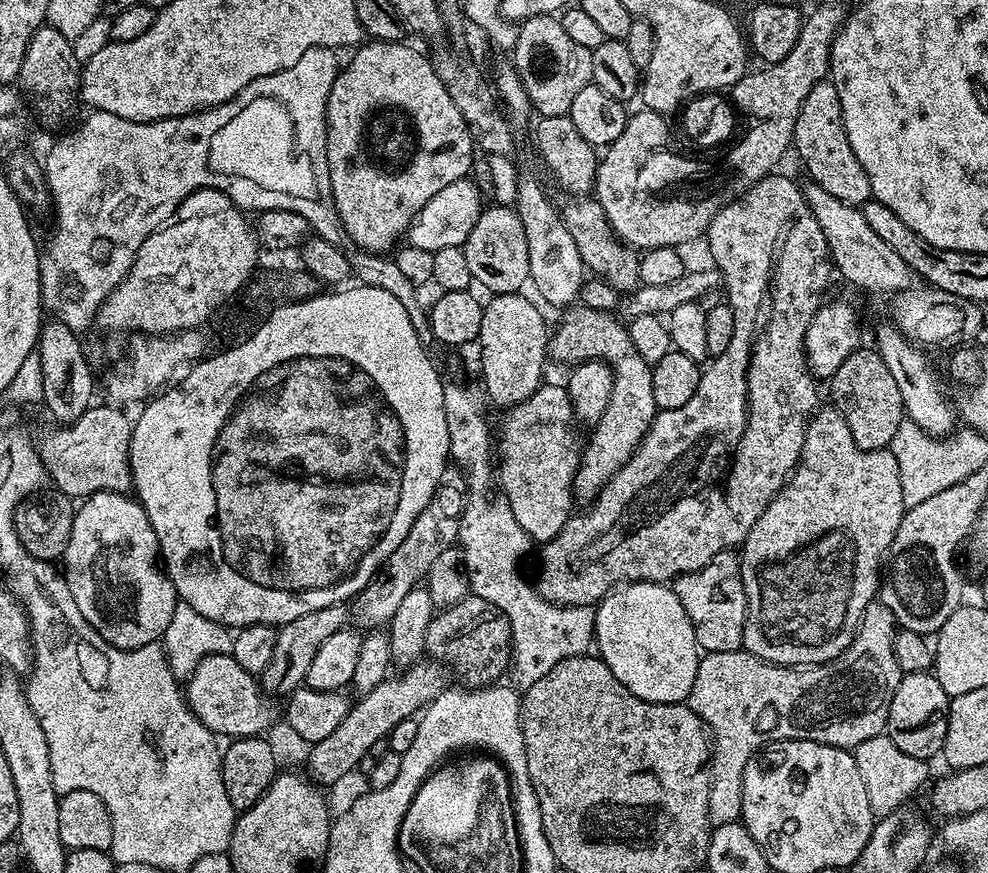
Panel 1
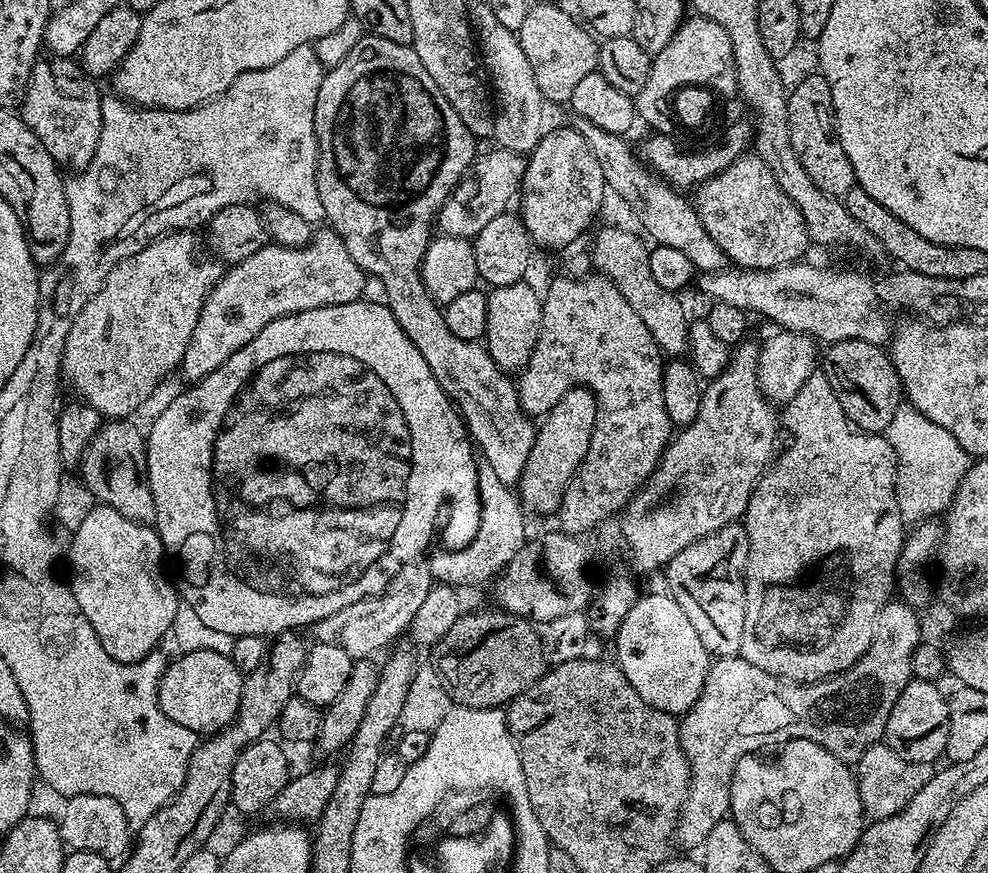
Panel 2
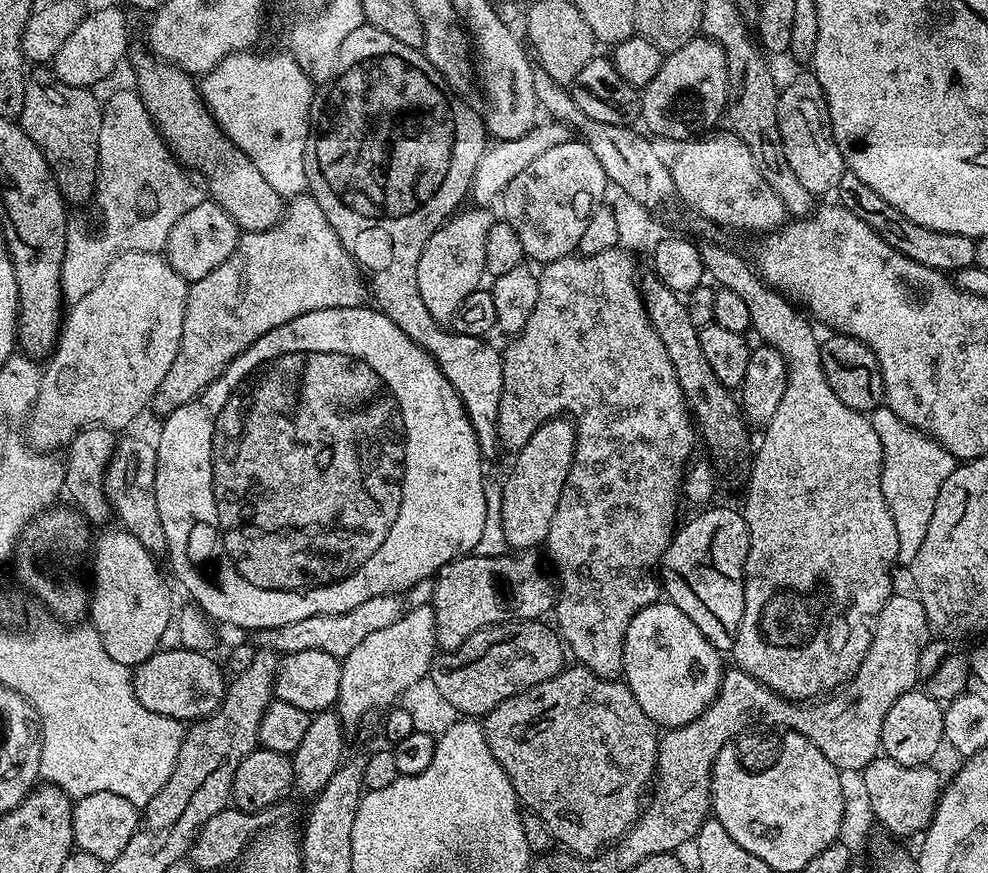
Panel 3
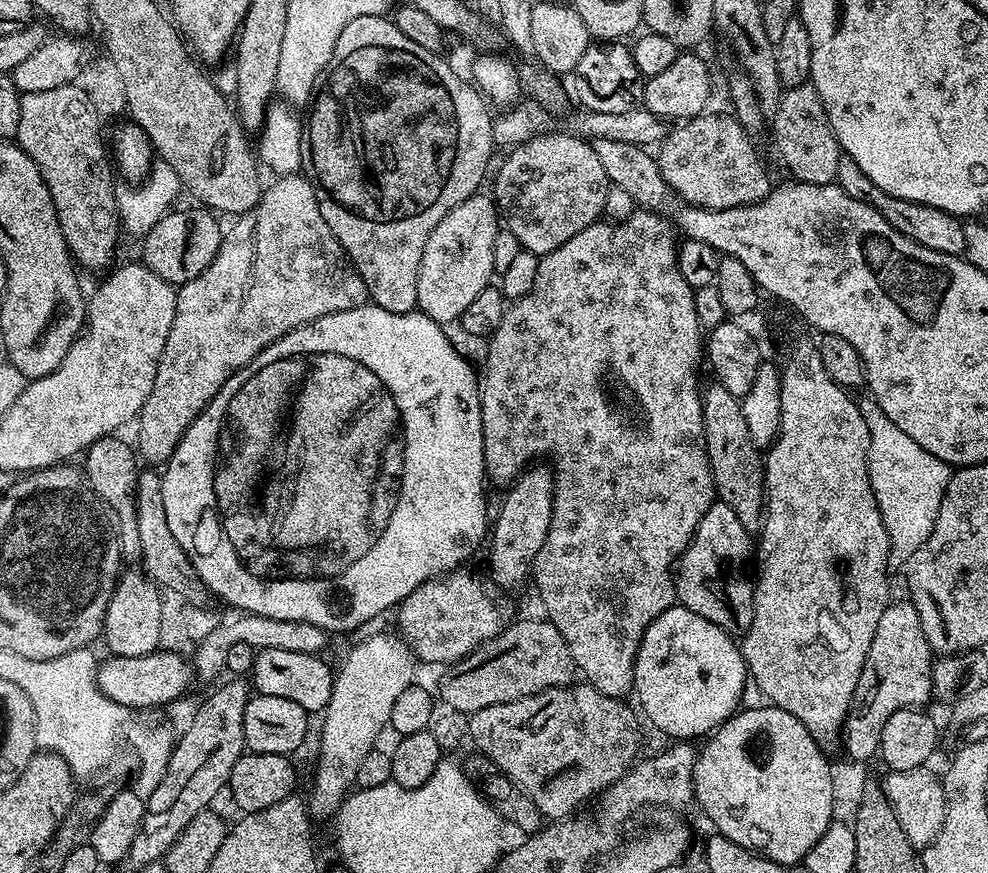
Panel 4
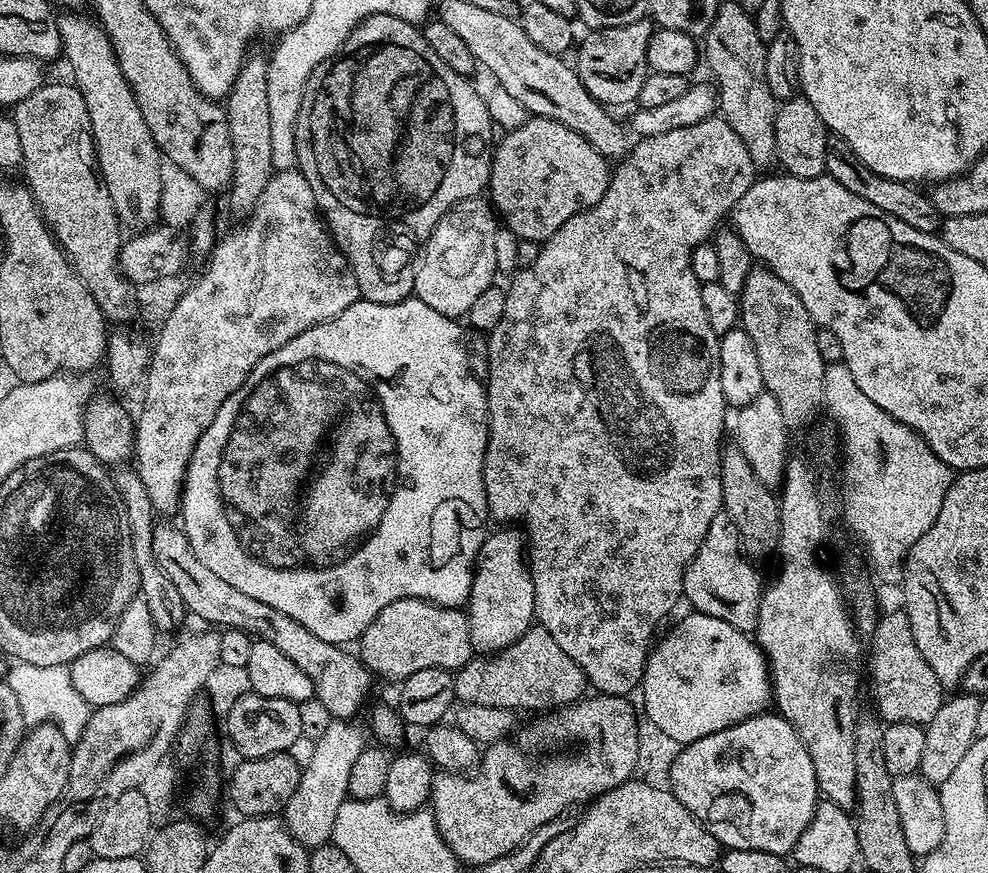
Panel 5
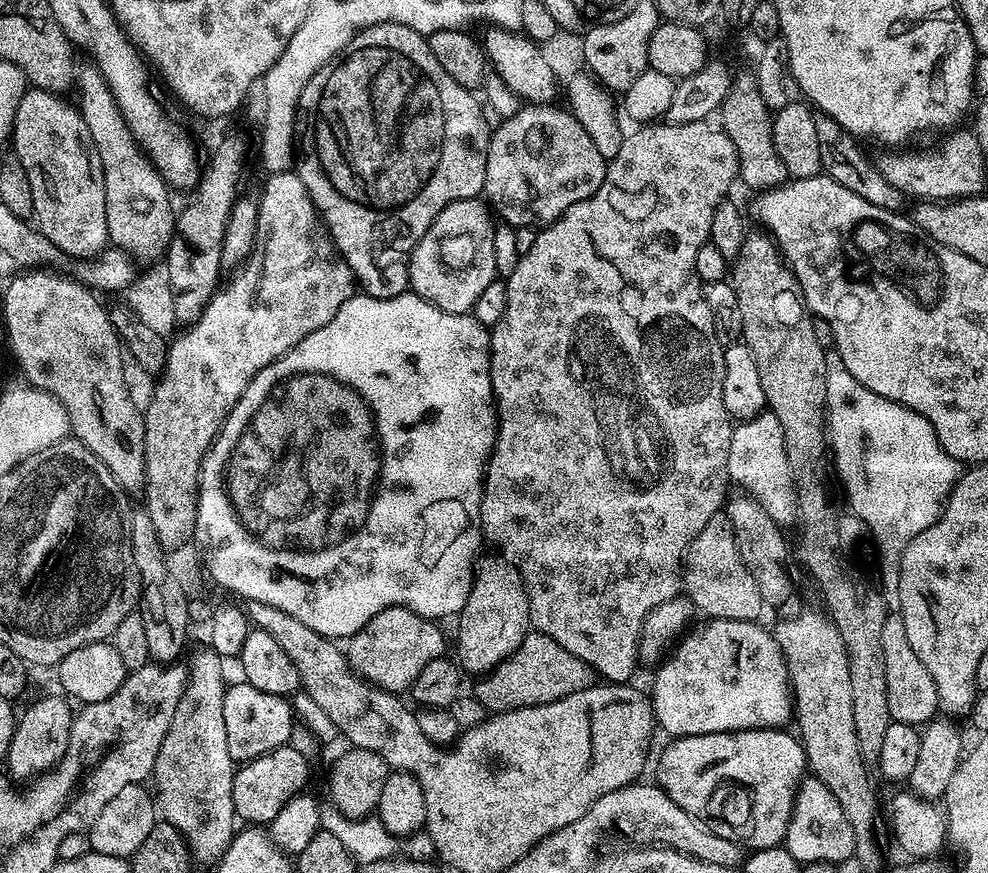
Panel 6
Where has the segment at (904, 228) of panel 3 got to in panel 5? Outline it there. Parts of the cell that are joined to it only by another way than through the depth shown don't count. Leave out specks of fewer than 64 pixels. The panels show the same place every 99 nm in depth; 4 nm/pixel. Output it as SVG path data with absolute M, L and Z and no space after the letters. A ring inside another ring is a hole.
M834 135L828 137L826 172L834 178L834 182L846 186L850 194L858 194L858 198L866 198L870 206L878 206L878 210L886 210L886 214L898 218L898 222L906 222L906 226L914 226L914 230L935 233L941 227L942 217L934 206L931 195L924 193L923 196L919 187L874 174L874 170L870 170L870 166L866 166L858 159L854 150L846 146L846 142L842 142Z

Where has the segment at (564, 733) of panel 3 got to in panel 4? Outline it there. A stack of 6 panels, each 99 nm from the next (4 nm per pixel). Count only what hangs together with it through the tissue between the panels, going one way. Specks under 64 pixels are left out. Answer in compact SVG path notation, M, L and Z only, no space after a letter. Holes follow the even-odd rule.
M573 682L565 688L542 690L533 696L491 704L471 713L468 717L468 736L479 755L485 756L501 772L505 772L517 789L531 798L534 806L538 806L541 817L552 822L566 820L575 817L591 796L592 799L599 797L600 793L625 776L641 755L641 721L637 709L624 703L628 702L602 694L590 683Z

